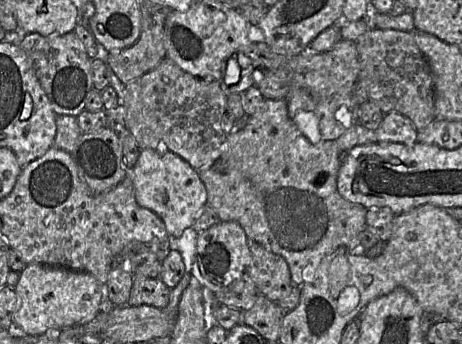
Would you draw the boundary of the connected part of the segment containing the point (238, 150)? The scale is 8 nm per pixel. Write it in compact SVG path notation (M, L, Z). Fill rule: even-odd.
M266 99L257 112L248 116L242 129L227 135L221 146L221 155L212 166L198 171L207 191L207 206L217 213L220 221L238 222L248 240L254 240L282 257L289 266L291 281L297 287L311 281L322 259L331 252L338 248L353 251L361 246L368 209L339 194L337 177L351 149L379 142L375 132L359 123L335 139L314 144L308 137L310 128L310 124L302 120L295 122L289 117L286 100Z

